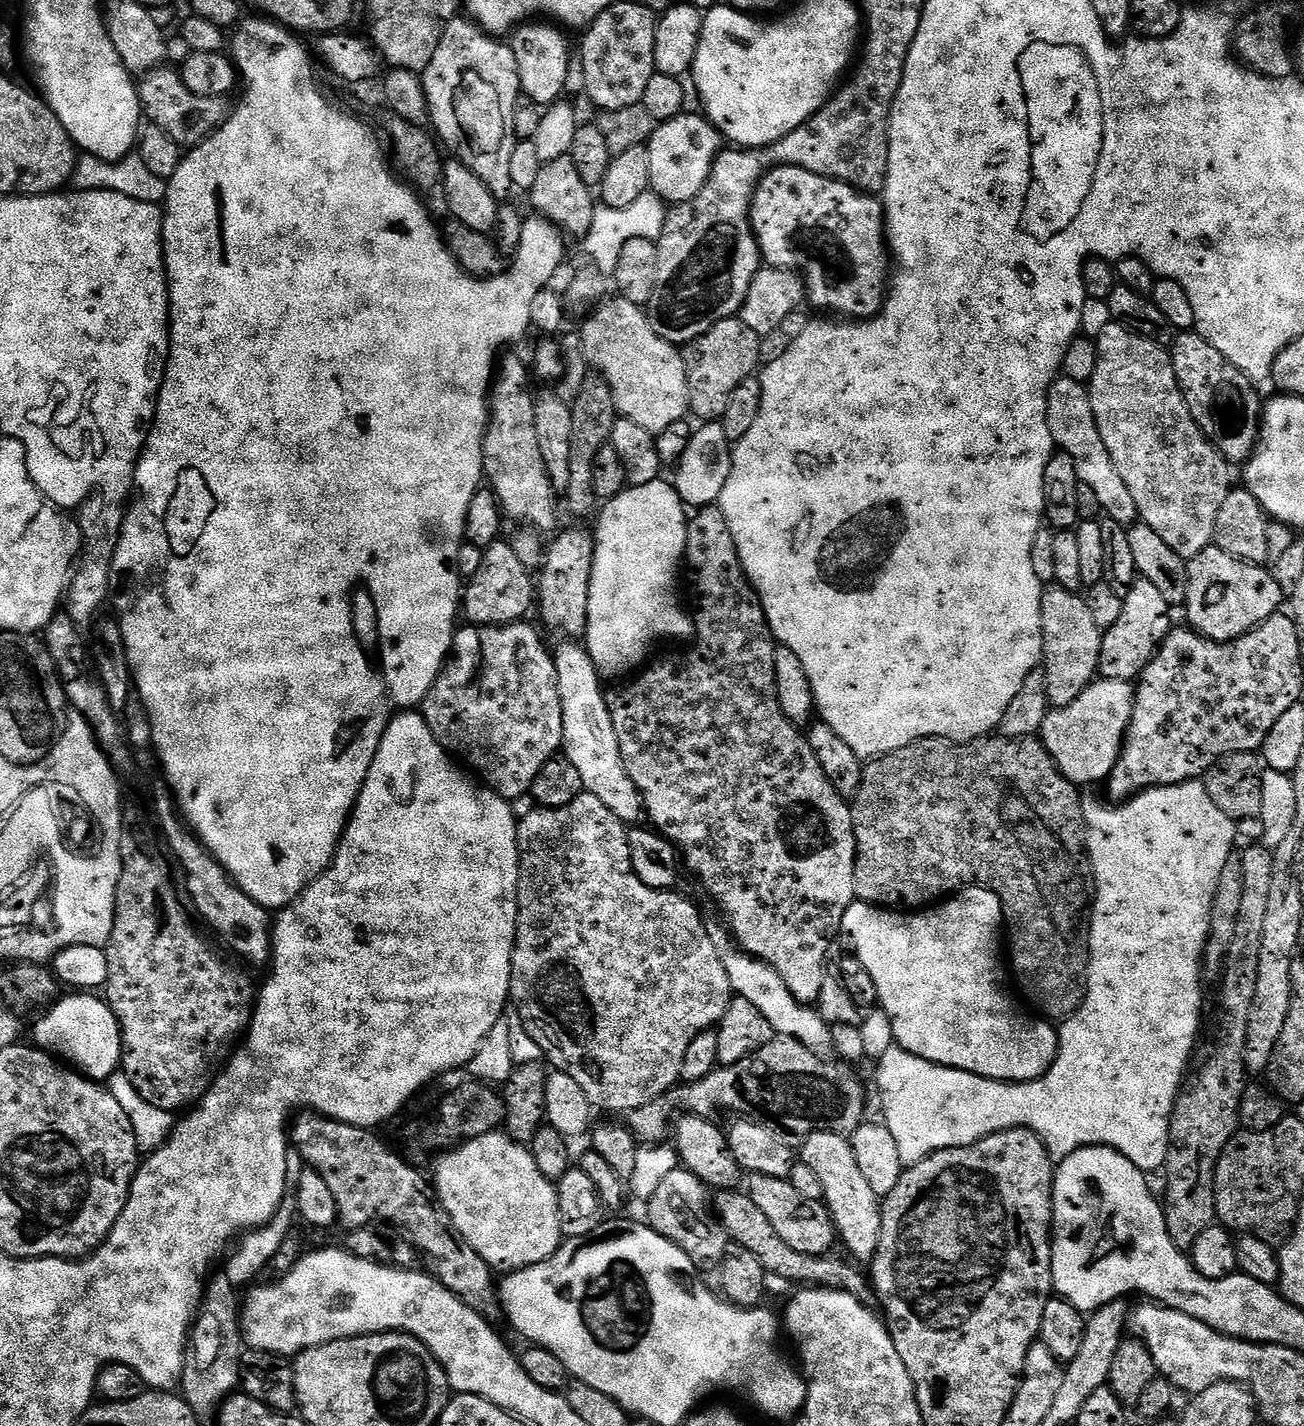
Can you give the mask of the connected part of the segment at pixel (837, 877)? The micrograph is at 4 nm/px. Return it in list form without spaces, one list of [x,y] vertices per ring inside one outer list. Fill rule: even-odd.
[[[718,506],[701,507],[695,514],[697,516],[693,515],[688,522],[688,541],[684,547],[682,561],[686,576],[688,572],[688,588],[692,591],[692,604],[696,607],[692,648],[678,653],[677,656],[662,657],[653,668],[645,667],[639,675],[632,678],[637,680],[629,679],[624,682],[629,684],[624,684],[613,692],[611,689],[607,693],[610,718],[614,722],[614,734],[618,734],[618,746],[622,762],[626,766],[626,774],[640,792],[647,823],[676,845],[687,871],[689,868],[700,879],[701,886],[716,899],[717,906],[724,911],[723,923],[737,945],[756,959],[770,965],[782,978],[782,982],[786,982],[786,990],[790,990],[790,994],[794,994],[794,998],[800,1004],[812,1006],[819,1001],[822,994],[822,982],[826,975],[826,965],[829,963],[828,951],[831,950],[836,936],[841,935],[840,927],[846,910],[856,900],[854,886],[856,839],[852,806],[845,797],[838,794],[838,790],[834,790],[834,786],[830,786],[830,778],[826,778],[818,758],[814,758],[814,750],[810,750],[807,735],[797,725],[792,724],[790,718],[786,718],[786,714],[782,714],[774,666],[774,654],[778,645],[772,638],[764,607],[760,604],[760,595],[749,582],[748,575],[745,574],[742,562],[738,558],[734,534],[730,534],[730,526],[726,526],[722,510]]]

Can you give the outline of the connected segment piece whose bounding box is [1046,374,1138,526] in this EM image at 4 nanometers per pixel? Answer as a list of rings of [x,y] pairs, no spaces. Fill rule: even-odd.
[[[1063,374],[1057,376],[1048,388],[1046,414],[1053,445],[1059,451],[1068,452],[1070,458],[1074,458],[1074,470],[1078,470],[1080,483],[1090,486],[1090,490],[1098,494],[1101,513],[1107,519],[1125,526],[1137,523],[1134,498],[1130,498],[1130,490],[1126,490],[1126,482],[1122,482],[1110,458],[1110,450],[1106,450],[1106,442],[1102,442],[1102,434],[1098,434],[1087,387],[1074,382],[1074,378],[1069,376]]]

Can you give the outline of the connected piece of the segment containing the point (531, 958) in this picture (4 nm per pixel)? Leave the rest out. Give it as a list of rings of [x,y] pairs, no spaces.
[[[584,791],[578,798],[574,798],[574,802],[570,802],[570,806],[562,806],[561,808],[542,808],[537,806],[530,814],[526,814],[519,821],[516,829],[518,834],[518,846],[520,847],[520,873],[518,874],[518,918],[516,919],[516,945],[512,951],[512,990],[510,993],[511,999],[514,1001],[515,1007],[520,1009],[521,1020],[524,1023],[525,1030],[538,1042],[541,1047],[543,1059],[557,1072],[565,1072],[570,1074],[570,1078],[574,1078],[574,1082],[578,1082],[578,1086],[582,1086],[582,1090],[586,1090],[586,1098],[590,1098],[593,1109],[604,1112],[621,1112],[627,1114],[638,1110],[638,1106],[646,1106],[646,1102],[654,1102],[659,1096],[665,1096],[671,1088],[677,1087],[681,1083],[680,1071],[682,1070],[682,1058],[686,1058],[686,1049],[690,1047],[690,1042],[694,1042],[694,1038],[698,1038],[698,1034],[715,1029],[721,1018],[726,1014],[726,1010],[730,1006],[733,998],[732,983],[730,982],[730,974],[726,974],[726,966],[722,966],[722,958],[718,954],[718,950],[714,946],[714,942],[708,933],[708,925],[705,917],[700,917],[700,912],[687,900],[684,896],[679,896],[679,891],[669,890],[654,890],[650,886],[646,886],[646,882],[642,882],[642,878],[638,878],[634,874],[634,866],[632,865],[632,845],[628,843],[629,829],[624,821],[618,819],[606,806],[602,806],[602,801],[594,798],[594,794]]]

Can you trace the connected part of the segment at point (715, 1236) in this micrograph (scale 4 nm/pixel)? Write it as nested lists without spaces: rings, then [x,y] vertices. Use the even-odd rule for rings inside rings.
[[[681,1166],[658,1185],[654,1198],[646,1201],[646,1208],[648,1227],[682,1249],[690,1258],[690,1262],[694,1262],[696,1271],[703,1276],[709,1288],[719,1289],[722,1258],[730,1241],[726,1230],[714,1215],[714,1208],[710,1203],[710,1189],[701,1180],[694,1178],[694,1174],[690,1174],[687,1168]]]

